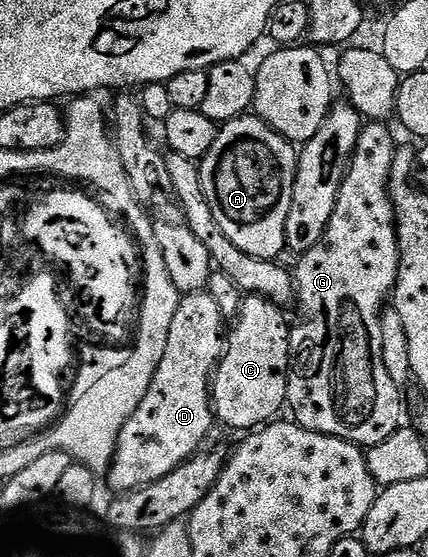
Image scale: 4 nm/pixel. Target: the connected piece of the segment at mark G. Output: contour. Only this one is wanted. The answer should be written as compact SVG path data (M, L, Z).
M369 121L367 125L363 127L358 136L358 144L356 150L352 153L352 162L348 166L346 176L342 180L342 188L338 192L338 204L334 204L334 216L330 216L330 224L326 228L326 232L322 236L322 240L318 240L318 244L314 244L314 248L310 248L306 253L300 255L300 263L294 271L294 294L298 299L300 298L300 323L293 325L290 330L290 337L292 339L292 357L290 359L290 365L288 368L288 401L287 405L292 406L291 417L294 419L296 425L306 428L307 430L313 430L319 434L329 434L335 438L341 438L347 442L352 442L358 447L367 448L374 444L382 444L382 440L386 440L386 436L390 436L395 430L401 429L402 422L400 422L400 394L402 394L401 387L394 384L394 380L390 380L390 372L386 372L386 364L382 361L382 324L380 323L380 315L385 309L386 303L389 301L390 295L396 288L396 281L398 280L398 268L400 267L400 249L398 248L398 236L396 235L396 209L392 207L392 196L388 190L388 181L390 180L390 168L394 164L394 156L398 149L398 142L392 139L392 134L387 130L387 125L384 122Z

